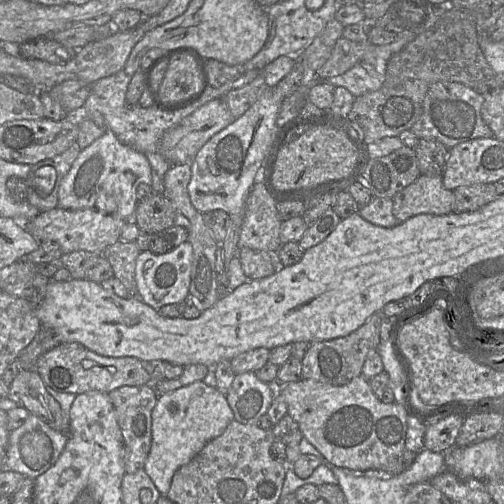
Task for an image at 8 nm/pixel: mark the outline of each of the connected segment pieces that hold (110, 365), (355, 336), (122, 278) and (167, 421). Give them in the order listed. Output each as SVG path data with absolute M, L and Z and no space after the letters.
M77 342L60 343L44 353L39 357L35 370L45 385L58 392L75 395L90 391L110 393L121 386L142 386L150 382L150 375L138 358L102 356Z
M372 314L361 327L347 336L310 343L302 360L302 378L341 386L362 375L362 367L369 351L377 350L379 346L381 324L379 316Z
M119 240L107 247L101 254L112 266L114 277L124 285L130 298L135 299L140 298L135 279L136 259L139 253L140 250L135 241Z
M203 381L159 396L152 411L152 443L144 470L162 496L169 492L175 472L190 462L209 441L220 436L233 420L226 396Z

